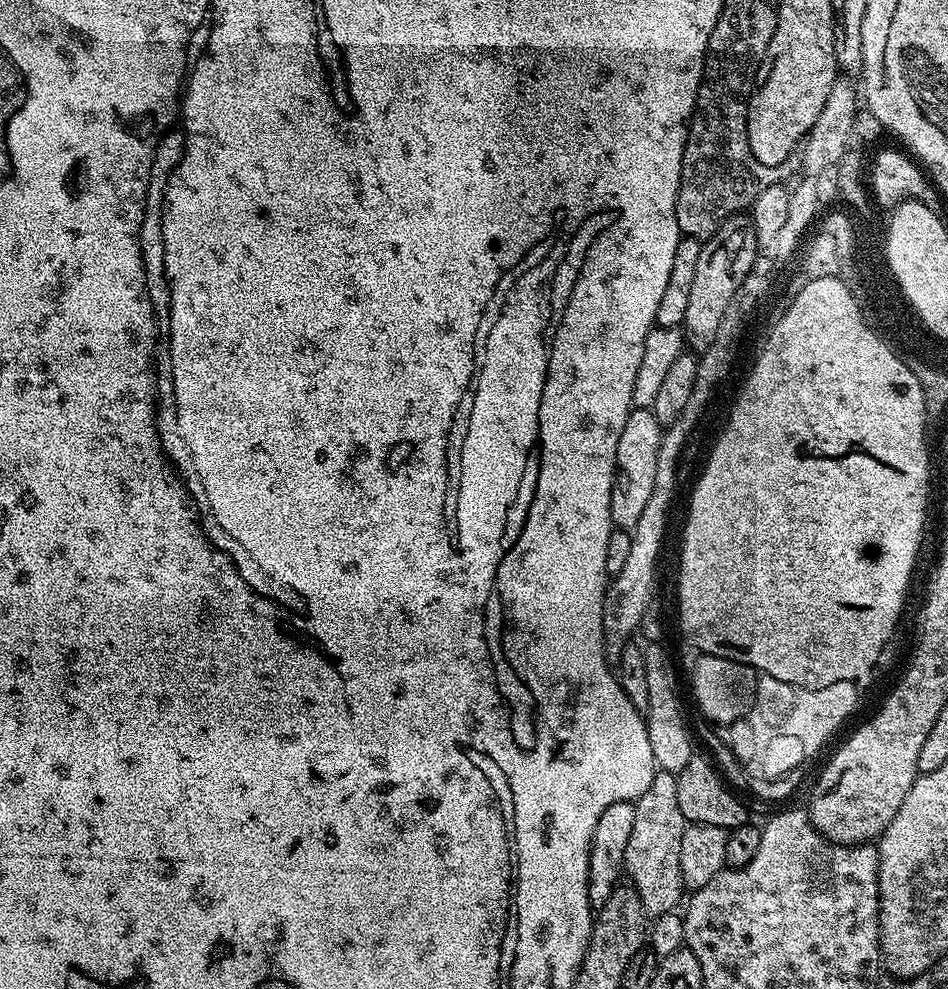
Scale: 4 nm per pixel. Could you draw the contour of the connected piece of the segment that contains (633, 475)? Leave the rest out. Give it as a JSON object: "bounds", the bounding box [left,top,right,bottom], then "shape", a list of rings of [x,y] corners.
{"bounds":[610,408,662,530],"shape":[[[633,408],[626,418],[626,426],[622,426],[622,438],[618,438],[616,451],[616,476],[612,480],[612,497],[610,498],[610,514],[612,523],[617,529],[631,530],[638,526],[638,518],[642,518],[642,510],[654,490],[654,474],[658,471],[658,450],[662,425],[651,410]]]}

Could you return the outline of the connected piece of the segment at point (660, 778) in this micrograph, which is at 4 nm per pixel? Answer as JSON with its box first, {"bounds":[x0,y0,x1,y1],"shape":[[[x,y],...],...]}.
{"bounds":[624,771,686,918],"shape":[[[657,771],[646,794],[634,802],[634,827],[630,830],[630,843],[626,845],[624,871],[632,889],[638,894],[645,913],[655,918],[673,911],[685,895],[682,882],[682,834],[686,821],[678,807],[678,782],[671,772]]]}

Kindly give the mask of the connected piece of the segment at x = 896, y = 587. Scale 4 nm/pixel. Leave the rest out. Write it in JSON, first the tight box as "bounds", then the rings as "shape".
{"bounds":[674,276,928,686],"shape":[[[839,276],[830,278],[817,278],[815,282],[809,284],[801,283],[800,289],[796,292],[796,297],[788,304],[788,309],[776,320],[776,325],[768,332],[768,337],[764,340],[764,345],[760,348],[760,353],[756,356],[756,361],[752,364],[752,369],[748,372],[748,377],[744,380],[744,385],[740,388],[740,393],[736,396],[736,401],[732,404],[732,409],[728,412],[728,421],[724,424],[724,429],[720,432],[720,437],[712,444],[712,449],[708,452],[708,461],[704,464],[704,473],[696,480],[696,485],[692,488],[692,497],[688,500],[688,521],[684,524],[684,541],[678,544],[678,551],[688,558],[688,576],[675,584],[680,590],[674,594],[674,600],[680,603],[678,612],[683,616],[688,616],[688,633],[693,640],[702,642],[702,653],[716,654],[721,652],[730,657],[735,663],[744,664],[748,660],[749,669],[755,670],[758,666],[767,666],[769,671],[779,676],[781,679],[790,680],[797,683],[808,683],[809,686],[818,686],[819,683],[831,683],[832,680],[847,680],[850,675],[857,678],[868,676],[872,672],[872,667],[880,660],[880,655],[884,652],[884,647],[888,644],[888,639],[896,632],[896,623],[900,620],[900,611],[904,608],[904,595],[908,592],[908,583],[912,580],[912,567],[916,564],[916,555],[920,552],[920,539],[924,536],[924,519],[928,516],[928,444],[924,441],[924,391],[914,374],[903,364],[903,362],[890,354],[887,350],[882,350],[879,342],[874,342],[874,337],[866,334],[863,326],[858,326],[856,311],[853,309],[854,301],[851,293],[845,287]]]}

